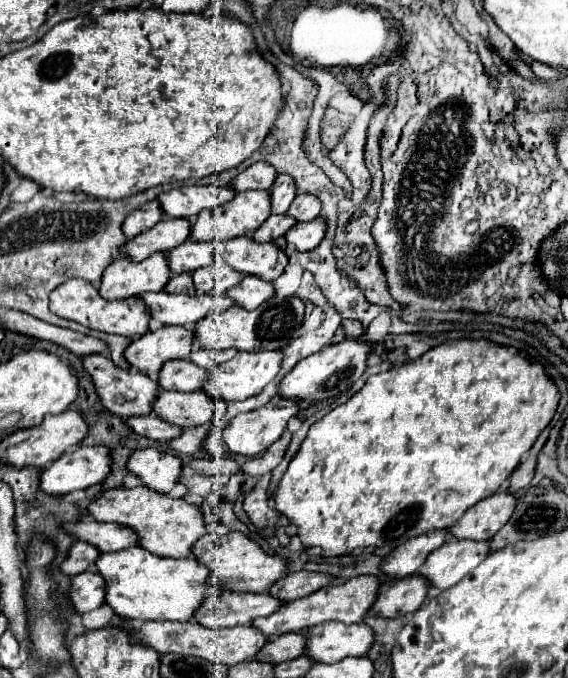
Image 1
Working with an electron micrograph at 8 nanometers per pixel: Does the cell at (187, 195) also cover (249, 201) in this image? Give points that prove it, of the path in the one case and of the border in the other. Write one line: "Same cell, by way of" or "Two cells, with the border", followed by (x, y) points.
Two cells, with the border (191, 221), (195, 218), (195, 215), (198, 215), (202, 210), (214, 209), (215, 207), (223, 206), (232, 198), (235, 198), (235, 193)

